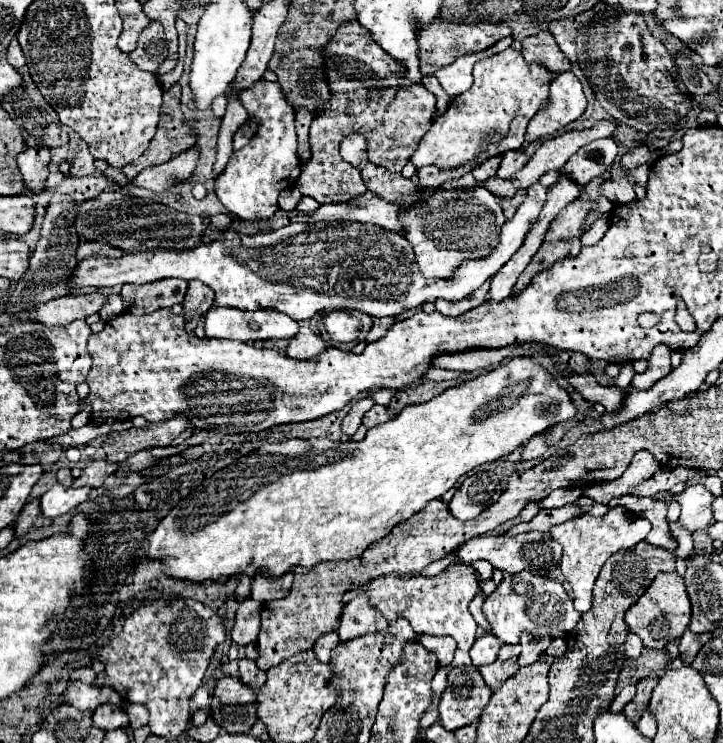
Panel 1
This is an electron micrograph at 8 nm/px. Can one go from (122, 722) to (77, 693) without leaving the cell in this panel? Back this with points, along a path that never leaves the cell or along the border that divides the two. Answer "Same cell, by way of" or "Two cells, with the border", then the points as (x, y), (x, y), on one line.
Two cells, with the border (94, 711), (98, 709), (98, 706), (102, 706), (102, 704), (115, 704), (122, 706)

